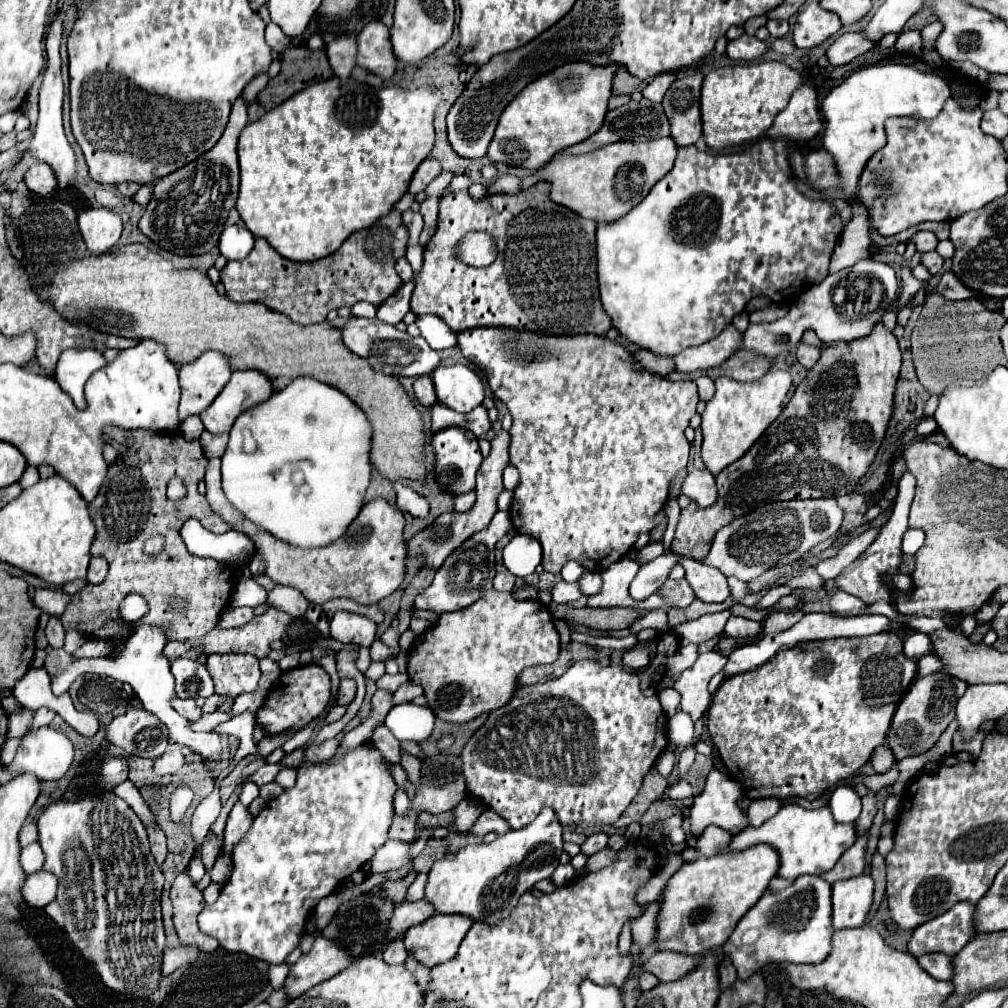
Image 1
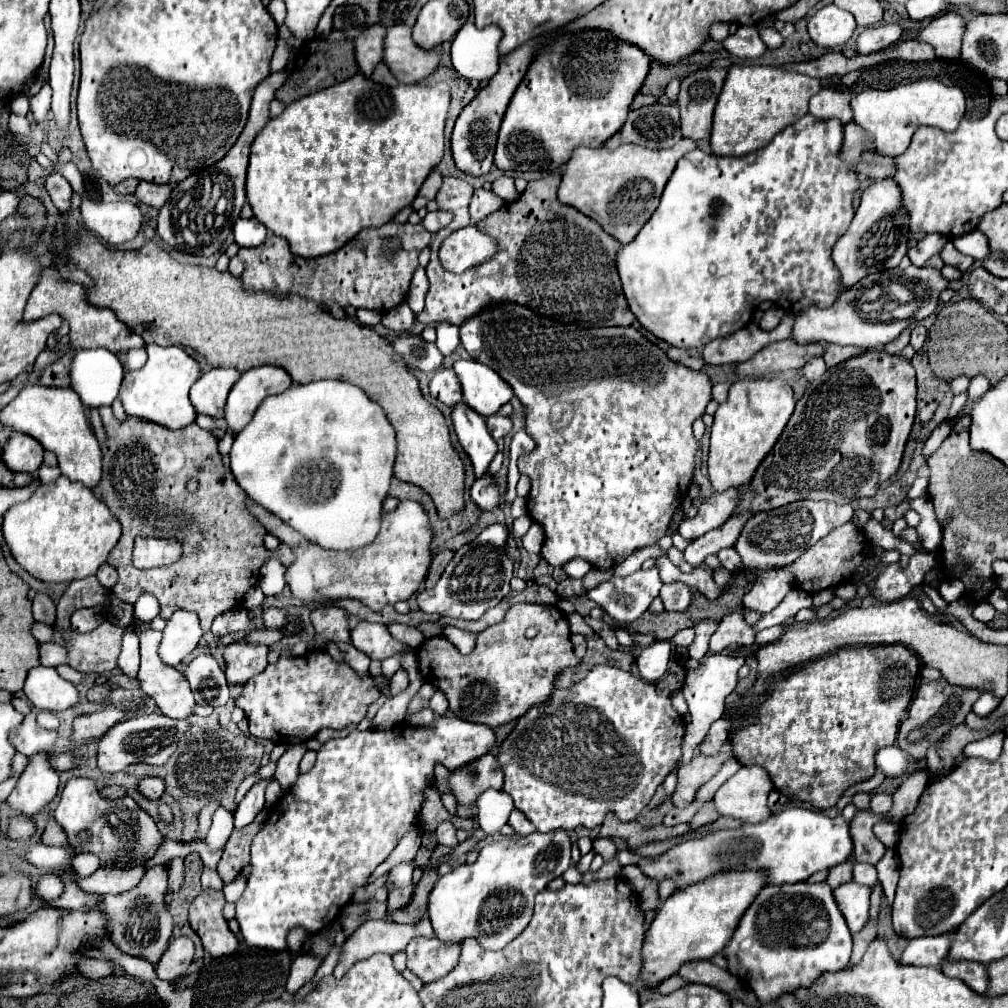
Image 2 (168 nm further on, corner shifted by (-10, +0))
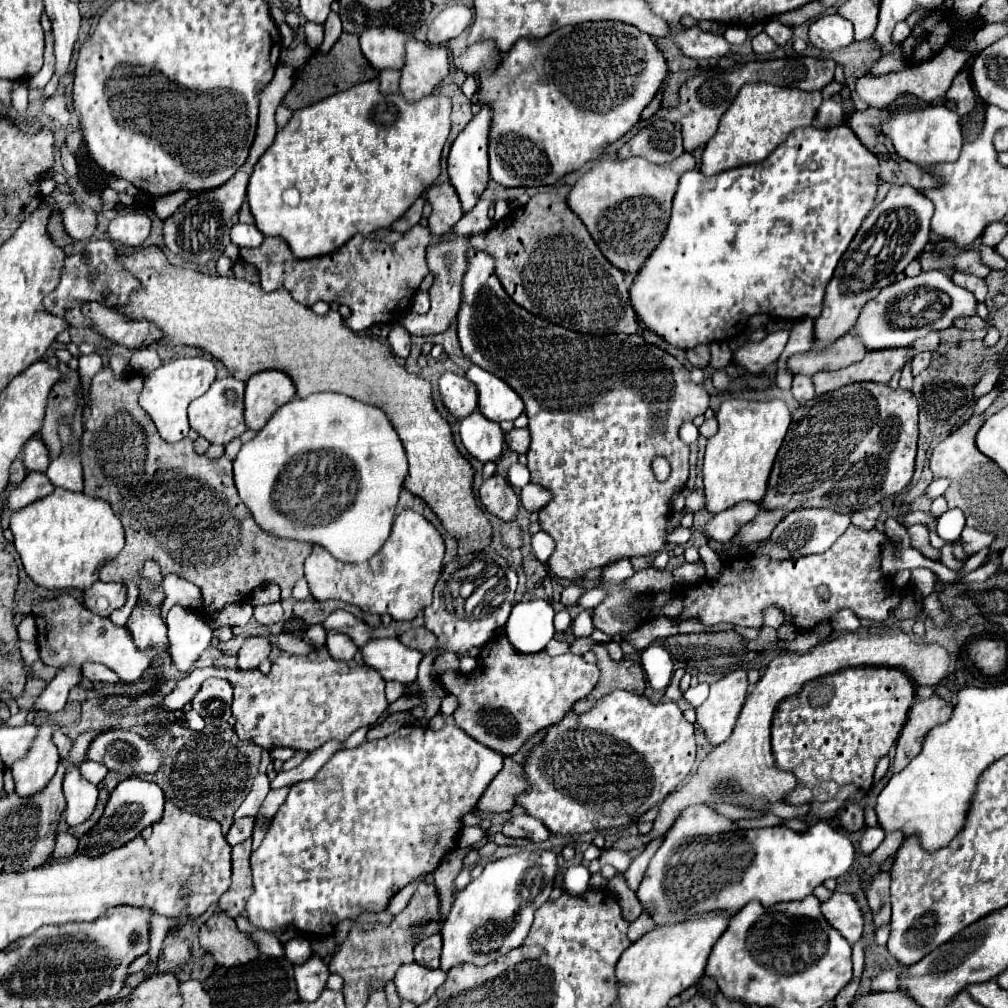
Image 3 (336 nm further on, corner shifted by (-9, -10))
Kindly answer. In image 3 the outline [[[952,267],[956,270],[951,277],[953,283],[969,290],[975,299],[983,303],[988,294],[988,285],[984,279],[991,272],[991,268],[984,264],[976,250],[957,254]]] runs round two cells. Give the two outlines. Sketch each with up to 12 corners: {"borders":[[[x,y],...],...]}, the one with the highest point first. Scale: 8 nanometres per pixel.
{"borders":[[[976,250],[957,254],[952,267],[956,272],[985,279],[991,268]],[[954,272],[956,286],[972,292],[983,303],[988,294],[986,280]]]}

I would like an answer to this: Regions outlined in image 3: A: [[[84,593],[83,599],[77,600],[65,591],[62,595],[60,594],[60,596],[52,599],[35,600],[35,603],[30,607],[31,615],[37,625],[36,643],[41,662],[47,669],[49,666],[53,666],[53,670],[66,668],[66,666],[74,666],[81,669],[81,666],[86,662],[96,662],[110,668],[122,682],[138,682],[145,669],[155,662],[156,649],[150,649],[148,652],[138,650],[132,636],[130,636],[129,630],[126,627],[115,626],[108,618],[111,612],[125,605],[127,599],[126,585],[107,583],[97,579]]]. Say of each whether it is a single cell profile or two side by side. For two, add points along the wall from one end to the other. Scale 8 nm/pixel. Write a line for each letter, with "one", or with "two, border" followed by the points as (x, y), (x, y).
A: two, border (81, 600), (90, 611), (107, 617)

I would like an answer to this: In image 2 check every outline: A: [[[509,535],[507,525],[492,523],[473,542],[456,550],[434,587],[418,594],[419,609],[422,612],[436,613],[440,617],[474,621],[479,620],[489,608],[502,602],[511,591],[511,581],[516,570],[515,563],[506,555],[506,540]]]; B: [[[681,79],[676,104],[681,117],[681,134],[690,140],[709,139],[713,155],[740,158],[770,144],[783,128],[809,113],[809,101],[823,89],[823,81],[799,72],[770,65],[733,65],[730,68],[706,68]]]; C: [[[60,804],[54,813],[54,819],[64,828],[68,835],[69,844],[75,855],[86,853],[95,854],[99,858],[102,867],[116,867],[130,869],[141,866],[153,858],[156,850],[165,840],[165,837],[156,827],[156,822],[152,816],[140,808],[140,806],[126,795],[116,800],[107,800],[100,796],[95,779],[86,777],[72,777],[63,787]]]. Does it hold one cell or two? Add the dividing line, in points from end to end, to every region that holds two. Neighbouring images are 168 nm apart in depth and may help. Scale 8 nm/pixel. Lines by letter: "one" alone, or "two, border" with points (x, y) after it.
A: one
B: two, border (729, 68), (715, 103), (709, 139)
C: one

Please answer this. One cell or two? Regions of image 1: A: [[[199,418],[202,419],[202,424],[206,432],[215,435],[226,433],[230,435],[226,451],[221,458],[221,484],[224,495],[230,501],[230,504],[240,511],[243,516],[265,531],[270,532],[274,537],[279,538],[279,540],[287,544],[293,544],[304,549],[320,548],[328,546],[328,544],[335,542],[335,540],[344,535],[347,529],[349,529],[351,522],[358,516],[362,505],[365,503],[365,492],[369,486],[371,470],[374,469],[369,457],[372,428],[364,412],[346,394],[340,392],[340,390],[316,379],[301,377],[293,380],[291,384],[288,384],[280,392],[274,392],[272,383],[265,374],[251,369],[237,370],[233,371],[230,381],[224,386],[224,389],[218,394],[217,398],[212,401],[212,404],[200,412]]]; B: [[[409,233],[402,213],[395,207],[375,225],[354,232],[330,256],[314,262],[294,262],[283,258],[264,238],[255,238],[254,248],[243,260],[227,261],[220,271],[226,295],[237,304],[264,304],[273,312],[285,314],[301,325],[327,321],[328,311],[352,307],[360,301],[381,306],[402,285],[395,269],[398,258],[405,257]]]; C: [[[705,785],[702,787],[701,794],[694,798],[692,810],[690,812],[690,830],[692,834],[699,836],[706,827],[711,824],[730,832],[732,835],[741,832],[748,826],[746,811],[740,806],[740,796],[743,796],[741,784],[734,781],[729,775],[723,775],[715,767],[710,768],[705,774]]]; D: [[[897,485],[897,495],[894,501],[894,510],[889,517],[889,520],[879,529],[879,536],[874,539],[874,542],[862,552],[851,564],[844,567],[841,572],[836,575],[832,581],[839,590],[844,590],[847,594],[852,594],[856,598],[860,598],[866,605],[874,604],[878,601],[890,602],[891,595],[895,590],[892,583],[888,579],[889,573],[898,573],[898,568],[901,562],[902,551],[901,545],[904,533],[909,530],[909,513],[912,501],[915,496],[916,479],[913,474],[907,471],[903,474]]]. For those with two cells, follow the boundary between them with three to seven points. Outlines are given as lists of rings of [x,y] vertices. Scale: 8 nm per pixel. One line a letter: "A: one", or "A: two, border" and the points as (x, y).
A: two, border (273, 391), (266, 399), (246, 409), (233, 422), (229, 432)
B: one
C: one
D: one

